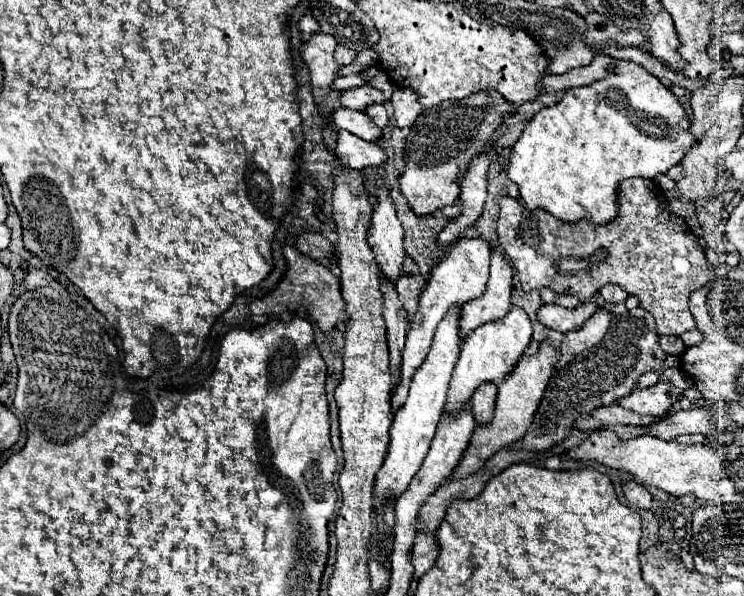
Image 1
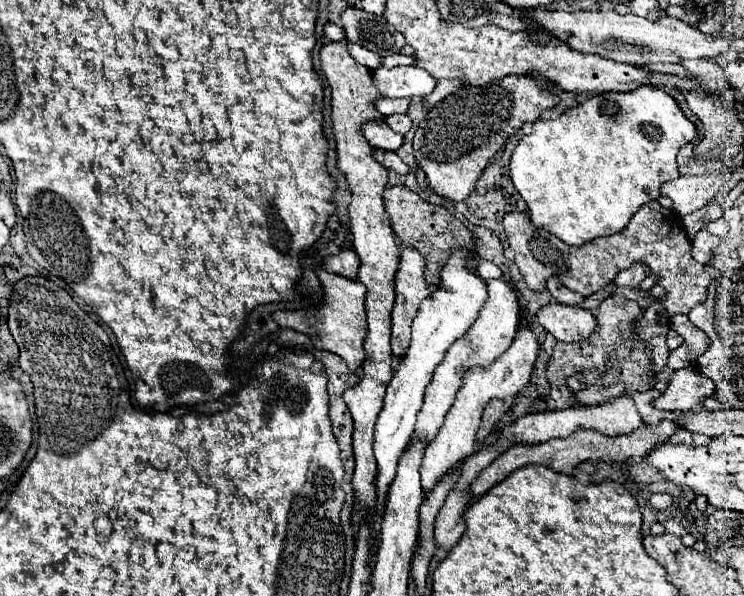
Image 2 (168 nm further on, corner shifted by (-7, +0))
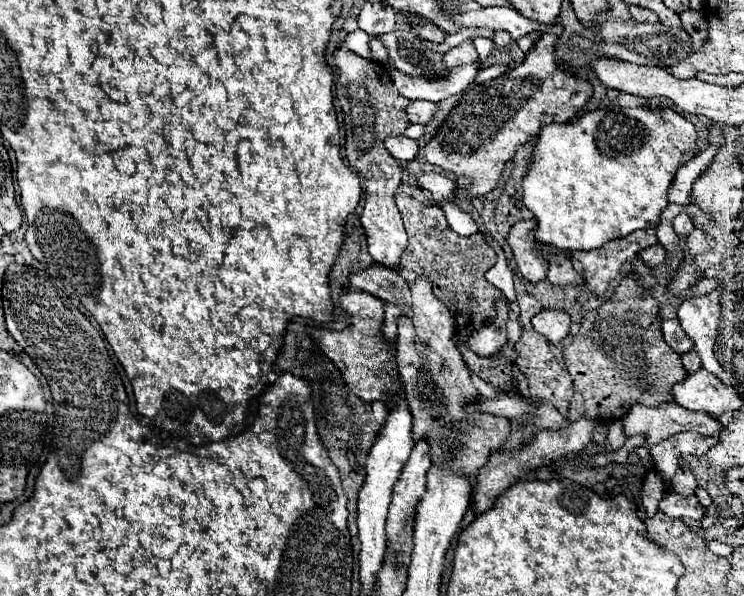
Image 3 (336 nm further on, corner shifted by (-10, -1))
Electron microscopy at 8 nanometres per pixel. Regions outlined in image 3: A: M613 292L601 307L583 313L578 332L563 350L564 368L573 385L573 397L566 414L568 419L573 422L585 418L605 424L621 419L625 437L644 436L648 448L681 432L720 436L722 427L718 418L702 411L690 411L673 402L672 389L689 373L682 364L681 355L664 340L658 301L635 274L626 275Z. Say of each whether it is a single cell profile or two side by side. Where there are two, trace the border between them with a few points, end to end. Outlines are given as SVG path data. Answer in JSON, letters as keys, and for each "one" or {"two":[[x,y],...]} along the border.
{"A":{"two":[[672,402],[663,402],[657,406],[645,406],[635,403],[624,414],[622,419]]}}

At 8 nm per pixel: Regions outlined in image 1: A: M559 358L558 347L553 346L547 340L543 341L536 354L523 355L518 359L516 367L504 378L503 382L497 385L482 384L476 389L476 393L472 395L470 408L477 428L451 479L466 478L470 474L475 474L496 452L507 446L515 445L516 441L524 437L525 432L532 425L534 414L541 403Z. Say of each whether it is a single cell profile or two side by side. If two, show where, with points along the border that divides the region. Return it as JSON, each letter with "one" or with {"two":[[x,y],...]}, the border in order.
{"A":{"two":[[497,385],[492,419],[487,423],[477,426]]}}

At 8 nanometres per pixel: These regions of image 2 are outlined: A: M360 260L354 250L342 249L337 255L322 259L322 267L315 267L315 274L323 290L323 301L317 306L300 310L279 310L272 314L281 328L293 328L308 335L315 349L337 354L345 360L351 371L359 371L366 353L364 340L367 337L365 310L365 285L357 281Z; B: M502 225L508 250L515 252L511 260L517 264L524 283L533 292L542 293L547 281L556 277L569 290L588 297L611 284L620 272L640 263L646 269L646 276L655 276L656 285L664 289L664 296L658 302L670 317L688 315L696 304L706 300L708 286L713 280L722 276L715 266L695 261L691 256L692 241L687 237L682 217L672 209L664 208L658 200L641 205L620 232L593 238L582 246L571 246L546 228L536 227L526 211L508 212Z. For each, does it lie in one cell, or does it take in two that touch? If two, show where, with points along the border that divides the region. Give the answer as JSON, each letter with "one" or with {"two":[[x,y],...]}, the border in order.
{"A":{"two":[[321,267],[339,274],[356,281]]},"B":"one"}

